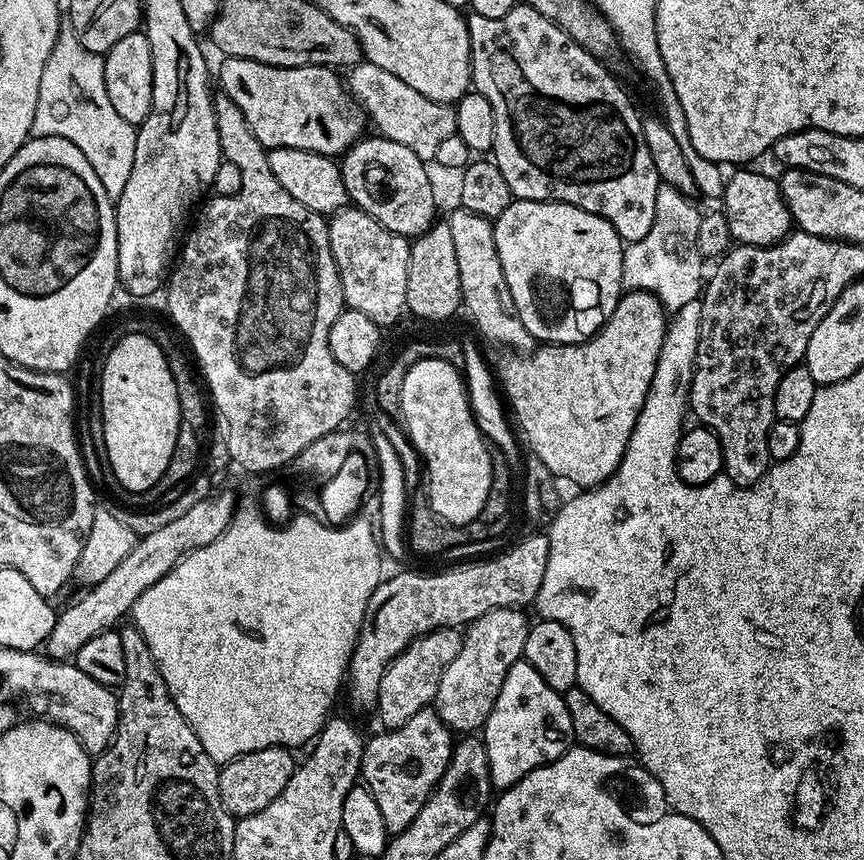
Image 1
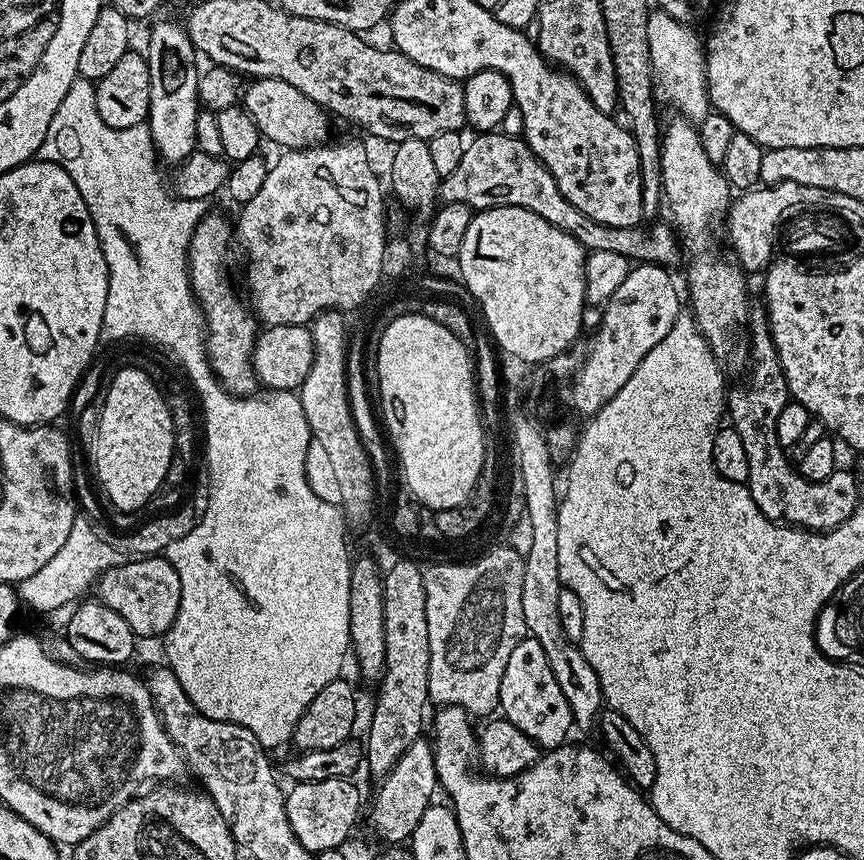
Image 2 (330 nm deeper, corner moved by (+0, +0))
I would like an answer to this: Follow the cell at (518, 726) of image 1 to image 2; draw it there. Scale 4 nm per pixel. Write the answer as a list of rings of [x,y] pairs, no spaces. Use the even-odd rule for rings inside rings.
[[[525,638],[514,646],[514,654],[510,654],[510,662],[506,662],[506,674],[502,674],[499,711],[503,719],[514,722],[514,726],[542,750],[558,748],[569,739],[568,731],[574,728],[570,702],[566,702],[558,681],[550,672],[546,653],[536,640]]]

